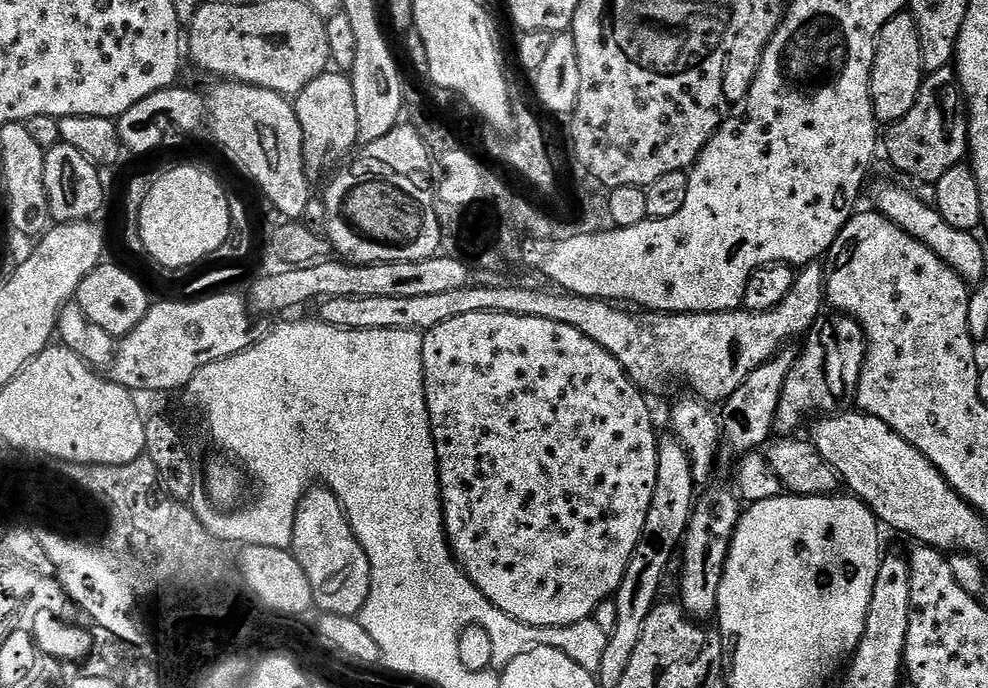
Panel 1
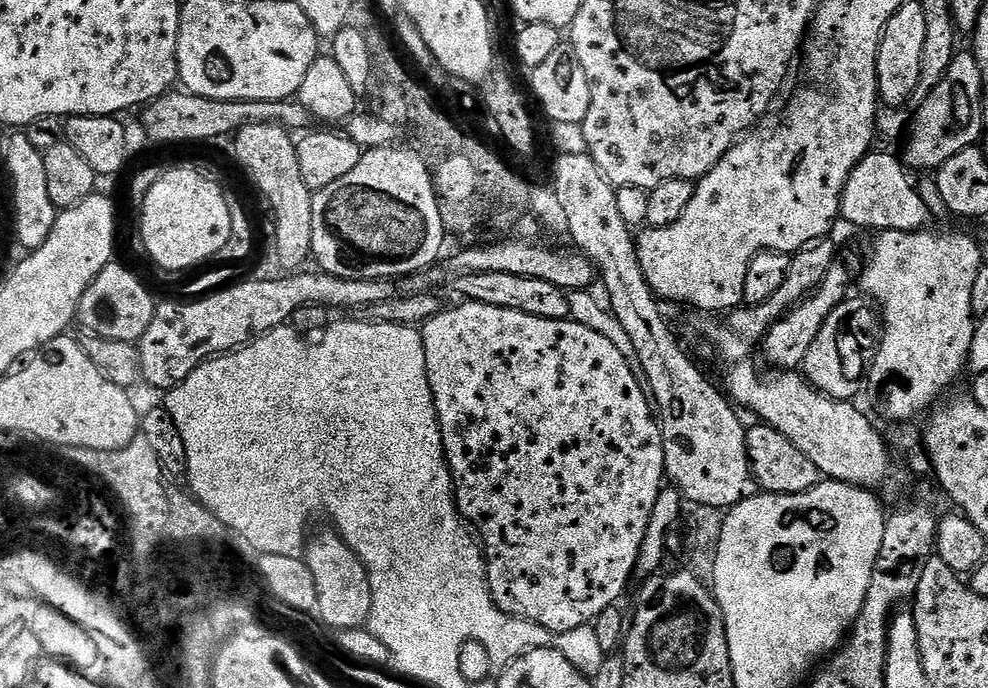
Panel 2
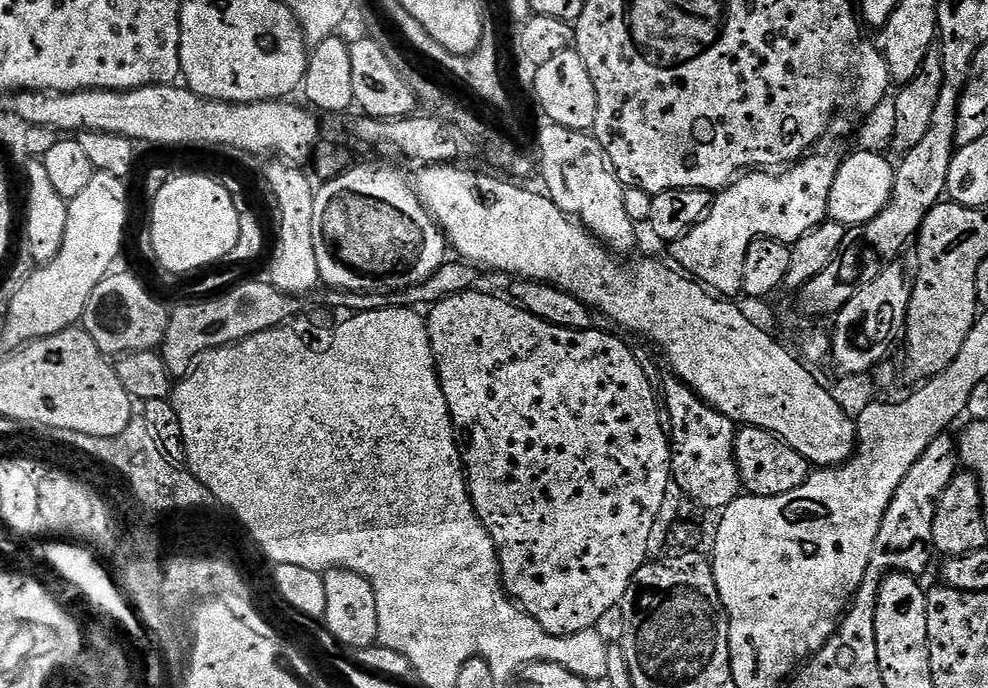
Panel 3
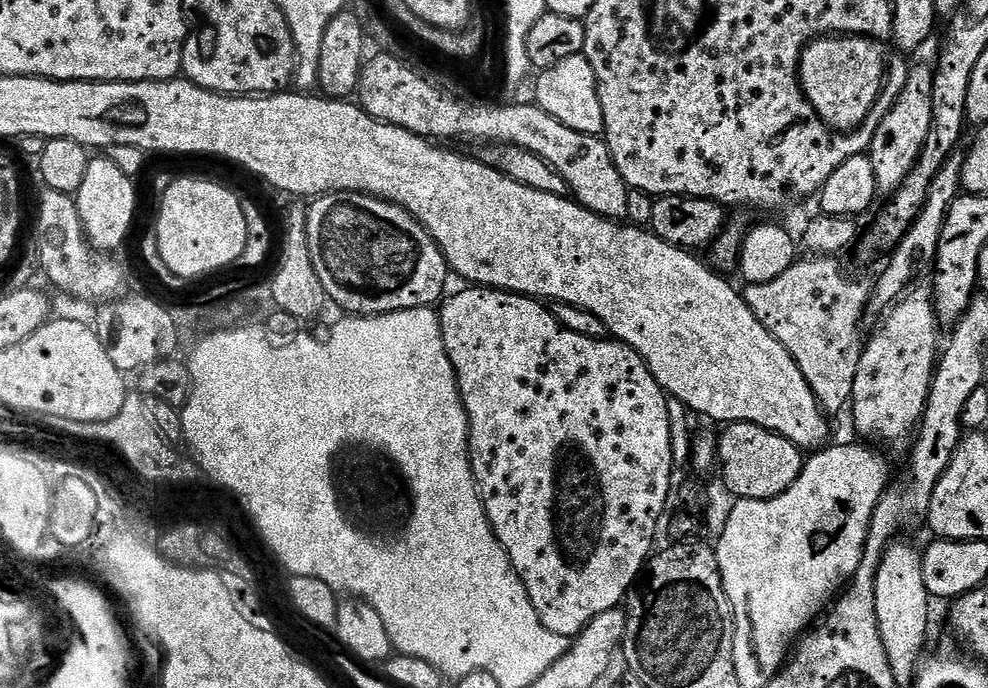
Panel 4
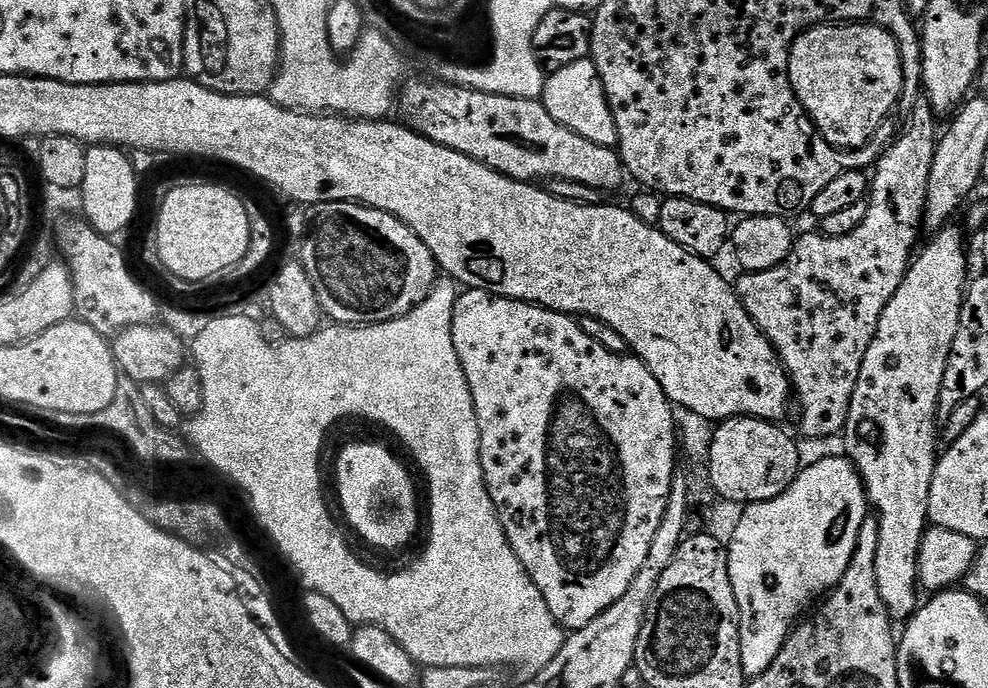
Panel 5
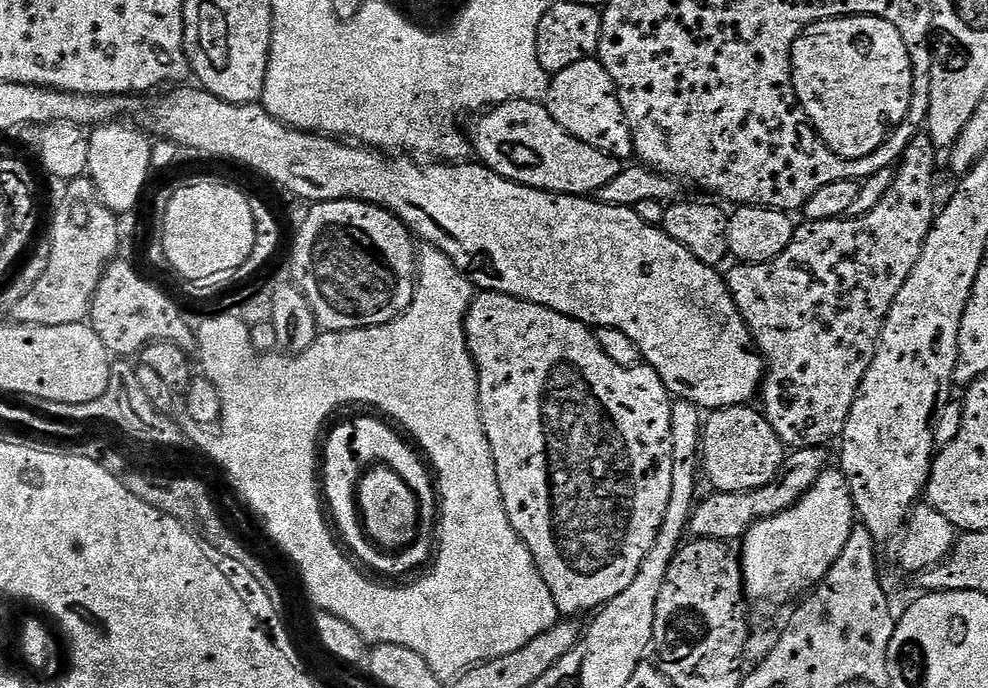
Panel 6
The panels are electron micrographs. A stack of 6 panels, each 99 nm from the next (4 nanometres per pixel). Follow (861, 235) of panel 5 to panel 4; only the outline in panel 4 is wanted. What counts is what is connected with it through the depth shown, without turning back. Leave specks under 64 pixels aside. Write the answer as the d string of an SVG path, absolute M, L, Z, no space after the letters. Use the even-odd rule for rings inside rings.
M913 63L908 70L906 86L898 94L898 102L882 120L882 126L874 134L874 142L866 155L872 163L872 173L876 191L881 197L890 198L906 182L906 174L914 170L922 146L926 146L926 134L930 134L930 118L934 118L934 78L933 69L924 64ZM812 254L807 257L797 259L795 264L790 266L790 270L786 270L786 274L782 274L779 278L774 278L774 282L766 282L765 284L750 284L743 289L742 295L744 301L750 306L750 310L758 318L758 322L762 322L762 326L766 326L766 330L770 330L770 334L774 334L774 338L778 338L778 342L782 342L782 346L786 346L786 350L790 354L790 358L794 358L794 362L798 362L798 370L802 370L802 374L806 378L806 382L810 386L810 390L814 390L816 401L820 403L820 407L825 413L840 412L849 407L852 403L852 391L854 390L854 378L858 374L858 362L862 351L862 336L860 340L860 323L866 320L868 310L868 302L870 299L869 285L864 285L862 281L855 280L854 277L848 276L848 272L839 264L837 257L832 254Z

